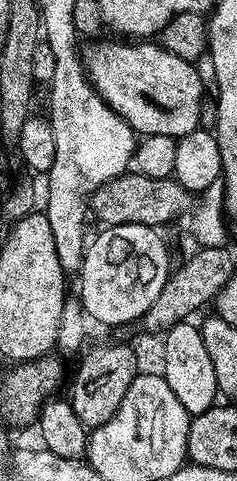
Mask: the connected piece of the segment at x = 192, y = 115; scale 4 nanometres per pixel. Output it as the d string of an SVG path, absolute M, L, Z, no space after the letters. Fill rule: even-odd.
M118 40L122 42L94 42L90 47L81 51L82 64L86 67L86 75L90 77L90 83L96 88L99 99L103 102L107 102L112 109L121 118L125 120L128 125L133 128L139 135L145 136L149 134L159 134L160 136L170 136L175 139L180 139L186 134L191 133L193 130L199 129L200 123L198 122L202 118L202 78L198 75L198 66L193 62L181 59L180 56L173 55L172 52L166 51L164 47L159 44L155 44L150 40L142 40L137 44L131 44L126 40Z

